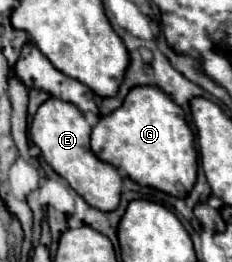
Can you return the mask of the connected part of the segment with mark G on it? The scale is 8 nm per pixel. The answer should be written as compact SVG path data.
M137 86L127 94L127 98L119 110L99 118L99 122L91 134L91 150L101 162L107 162L107 164L123 170L133 182L137 182L141 186L157 188L175 198L187 198L197 180L198 152L195 152L193 132L185 122L185 112L159 88Z

